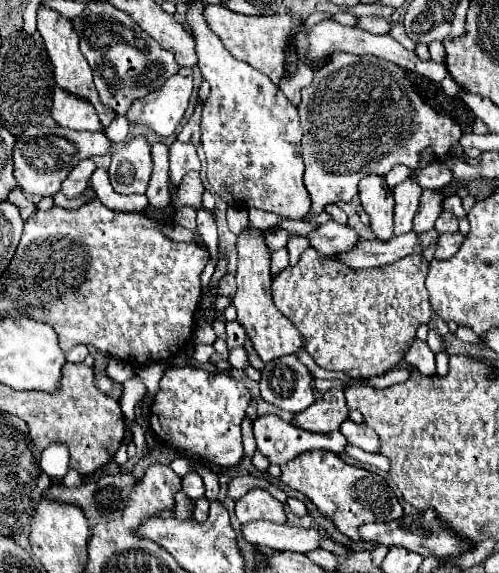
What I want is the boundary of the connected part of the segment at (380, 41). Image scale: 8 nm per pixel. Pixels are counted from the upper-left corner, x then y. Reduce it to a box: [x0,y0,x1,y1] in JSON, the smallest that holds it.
[307,20,445,82]

